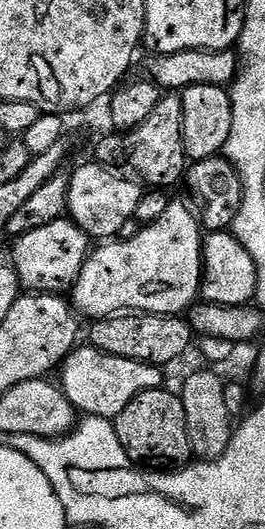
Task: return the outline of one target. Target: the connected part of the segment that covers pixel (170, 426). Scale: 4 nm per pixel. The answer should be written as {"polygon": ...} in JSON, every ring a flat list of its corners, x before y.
{"polygon":[[166,390,140,393,112,420,116,437,130,460,143,469,163,473,185,468,192,459,188,421,184,417,181,394,174,392,173,395]]}

